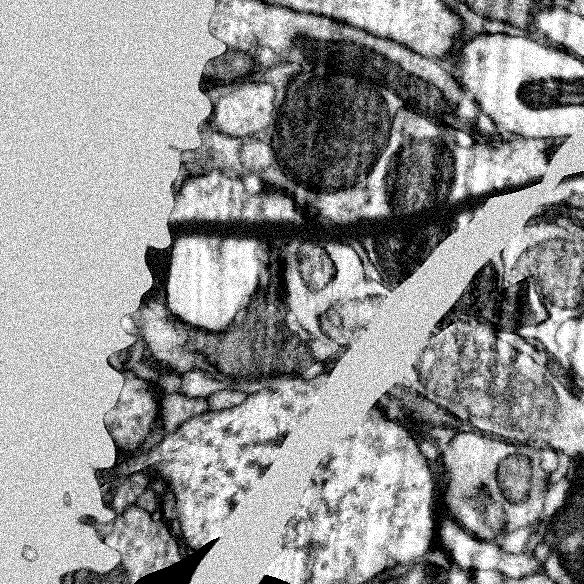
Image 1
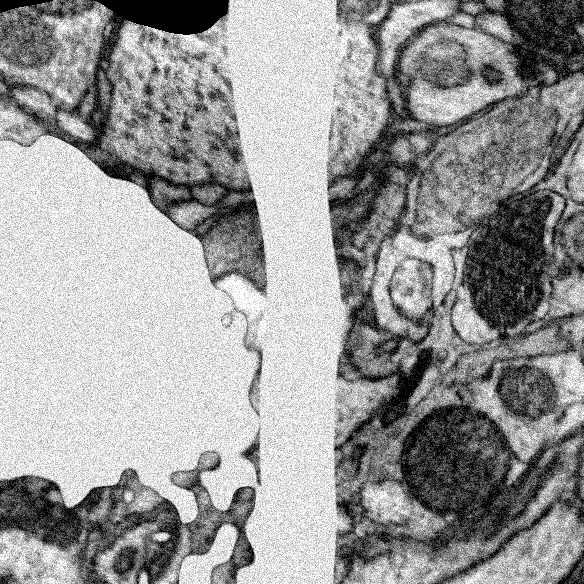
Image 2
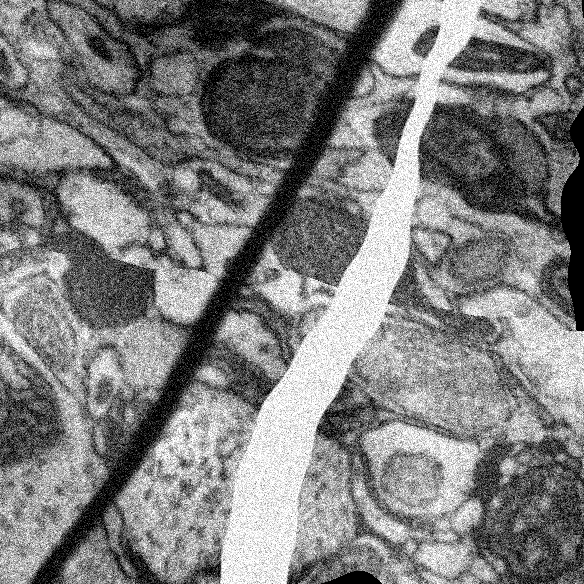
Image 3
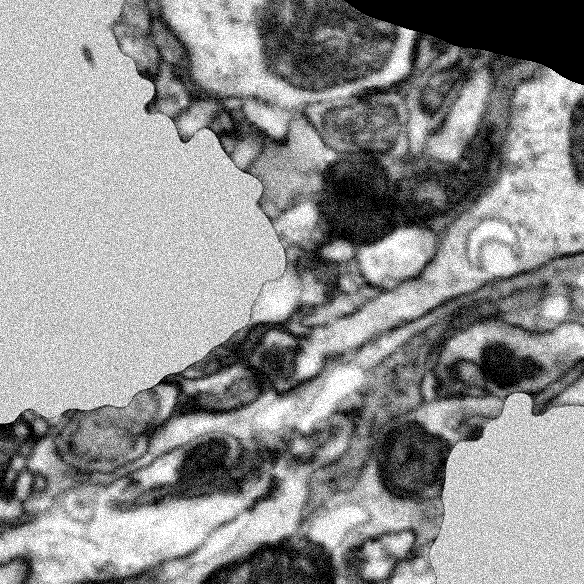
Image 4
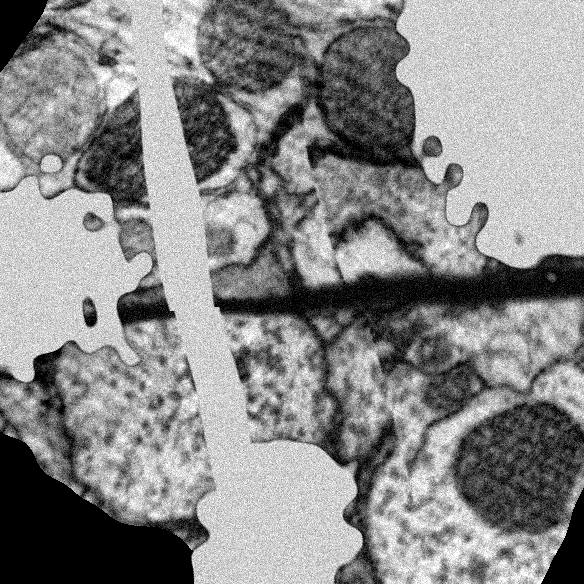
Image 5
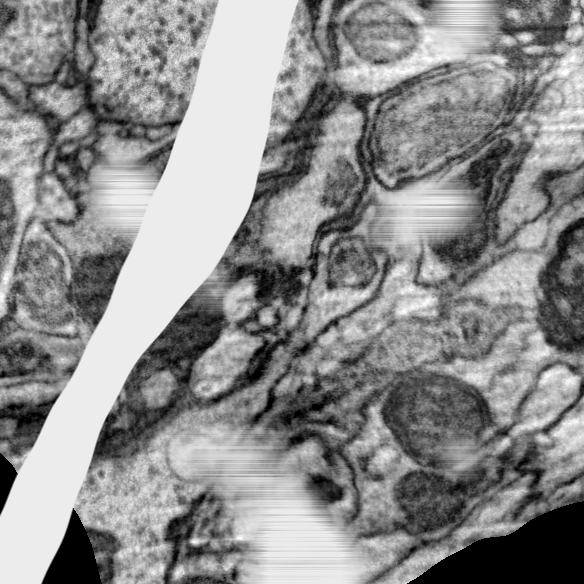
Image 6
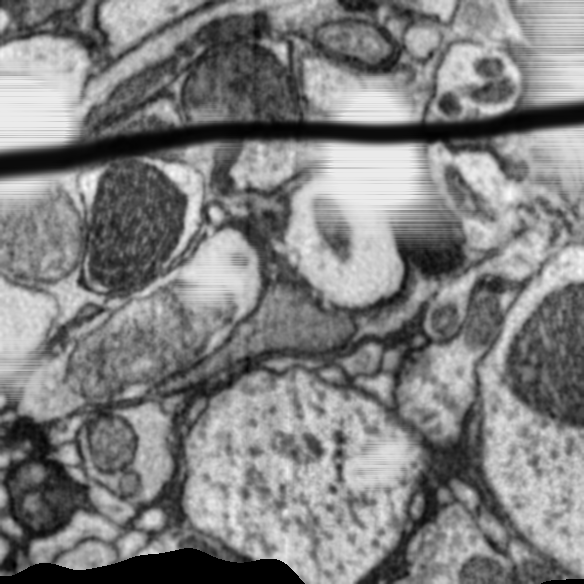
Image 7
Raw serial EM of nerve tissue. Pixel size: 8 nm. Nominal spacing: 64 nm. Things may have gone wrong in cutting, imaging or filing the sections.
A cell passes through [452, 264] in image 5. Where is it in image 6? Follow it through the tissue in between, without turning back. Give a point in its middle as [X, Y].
[214, 371]

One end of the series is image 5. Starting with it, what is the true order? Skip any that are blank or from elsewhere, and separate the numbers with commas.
5, 7, 1, 2, 3, 6, 4

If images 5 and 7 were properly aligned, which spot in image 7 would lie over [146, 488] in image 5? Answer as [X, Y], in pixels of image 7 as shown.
[327, 565]

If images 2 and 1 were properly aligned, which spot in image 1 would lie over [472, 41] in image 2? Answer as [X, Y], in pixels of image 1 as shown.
[510, 516]

